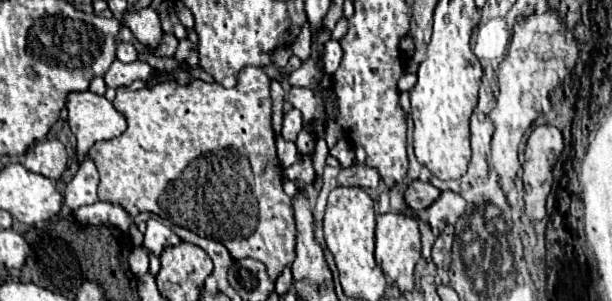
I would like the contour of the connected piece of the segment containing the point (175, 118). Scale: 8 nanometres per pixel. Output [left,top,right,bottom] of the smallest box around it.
[90,67,296,281]

